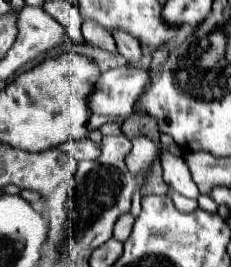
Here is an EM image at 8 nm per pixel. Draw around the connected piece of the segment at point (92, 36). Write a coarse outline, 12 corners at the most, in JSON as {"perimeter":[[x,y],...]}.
{"perimeter":[[83,24],[83,36],[89,44],[111,54],[117,52],[115,38]]}

